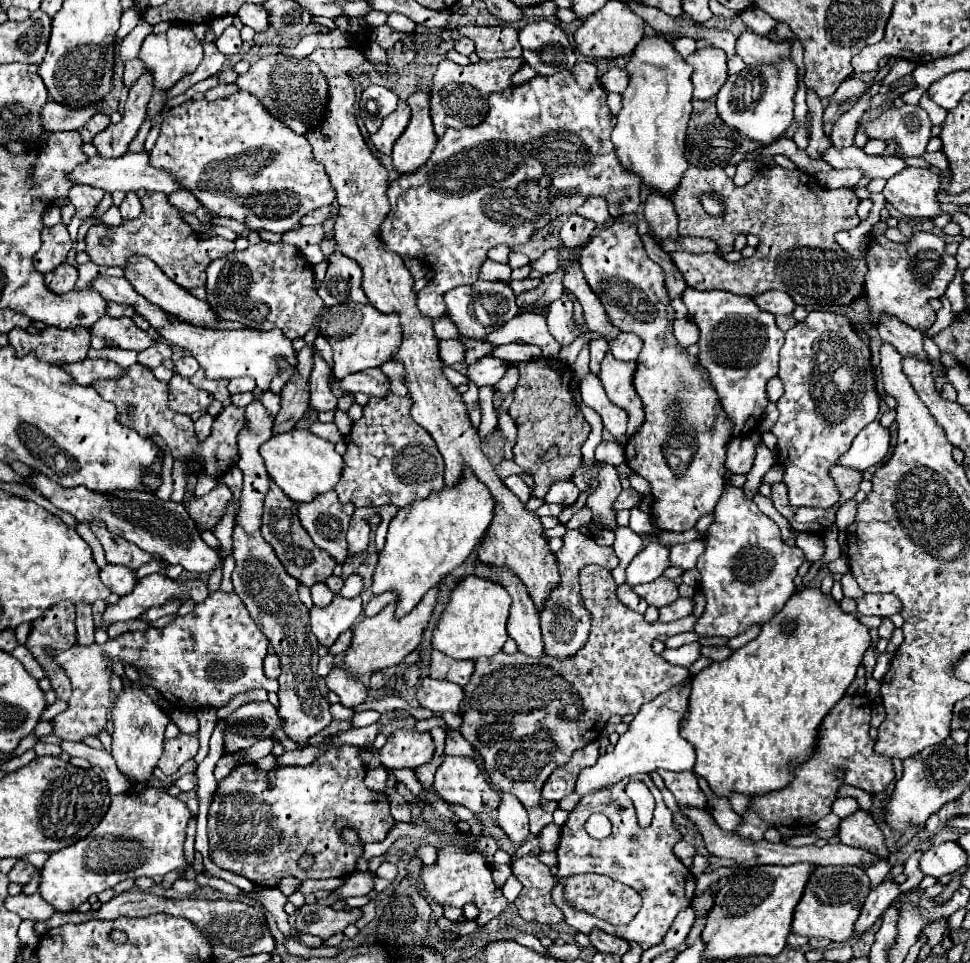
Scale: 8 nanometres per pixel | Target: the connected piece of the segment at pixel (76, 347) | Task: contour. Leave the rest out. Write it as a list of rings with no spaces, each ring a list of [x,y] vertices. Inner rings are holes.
[[[48,326],[37,334],[14,328],[12,332],[8,332],[8,340],[18,356],[26,356],[28,352],[34,352],[38,360],[54,362],[54,364],[80,362],[86,358],[90,350],[88,328],[61,330]]]

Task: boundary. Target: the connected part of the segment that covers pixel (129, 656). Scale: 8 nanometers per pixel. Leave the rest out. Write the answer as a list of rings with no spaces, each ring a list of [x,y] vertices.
[[[214,592],[208,596],[204,604],[196,604],[196,608],[186,614],[178,616],[166,628],[148,628],[144,632],[124,632],[116,638],[108,638],[106,644],[74,644],[64,652],[56,652],[56,660],[66,670],[68,678],[72,680],[72,696],[68,700],[68,708],[60,712],[52,720],[52,734],[60,740],[84,740],[96,738],[100,732],[106,730],[108,724],[108,696],[110,696],[110,678],[114,662],[122,662],[124,666],[134,666],[138,674],[146,674],[152,686],[168,700],[176,709],[194,710],[206,706],[226,706],[236,694],[242,694],[250,688],[264,688],[268,692],[278,690],[276,680],[268,680],[262,670],[264,656],[268,654],[268,638],[256,628],[254,620],[250,618],[244,602],[238,598],[236,592]]]

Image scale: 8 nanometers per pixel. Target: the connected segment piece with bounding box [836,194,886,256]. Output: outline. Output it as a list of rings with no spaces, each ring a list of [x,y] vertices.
[[[870,194],[870,198],[874,200],[874,206],[870,210],[870,216],[866,222],[862,222],[860,226],[852,228],[852,230],[846,230],[846,232],[838,232],[836,234],[836,242],[852,256],[862,256],[864,248],[868,246],[868,240],[870,240],[870,228],[880,220],[880,210],[884,208],[886,200],[882,194]]]

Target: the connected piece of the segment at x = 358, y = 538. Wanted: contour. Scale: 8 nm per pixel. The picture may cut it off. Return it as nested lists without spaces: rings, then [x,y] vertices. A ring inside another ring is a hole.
[[[364,506],[364,508],[354,510],[354,516],[350,520],[350,528],[348,528],[348,534],[346,534],[350,554],[360,554],[362,550],[366,550],[368,536],[370,536],[368,518],[374,516],[374,514],[376,514],[376,508],[372,508],[372,506]]]

